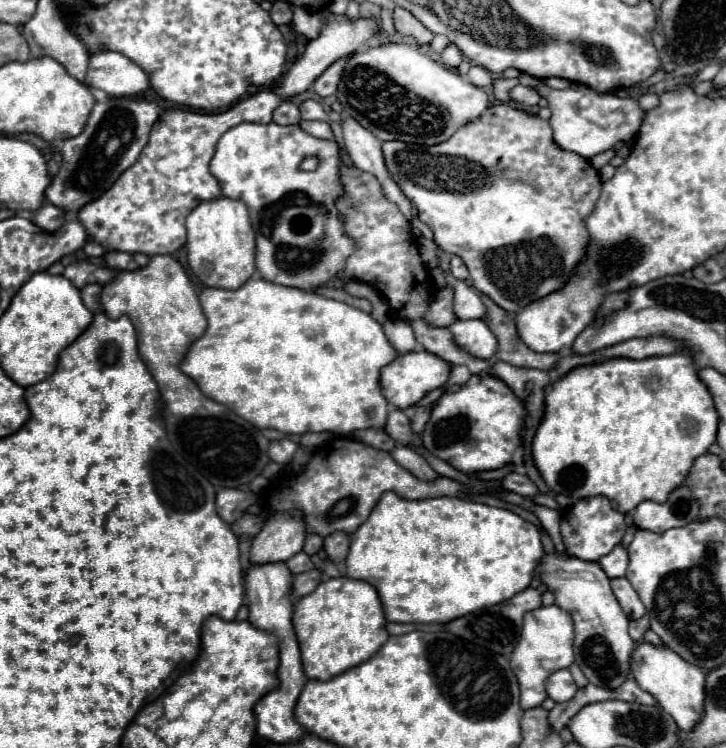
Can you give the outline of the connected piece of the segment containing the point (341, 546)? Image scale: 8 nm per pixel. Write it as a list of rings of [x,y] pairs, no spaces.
[[[335,532],[335,534],[327,536],[323,548],[325,548],[325,554],[329,560],[333,560],[335,564],[341,564],[349,552],[349,534]]]

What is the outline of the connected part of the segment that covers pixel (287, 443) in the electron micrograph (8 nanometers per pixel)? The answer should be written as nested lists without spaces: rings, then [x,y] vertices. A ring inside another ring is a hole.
[[[281,438],[281,440],[273,440],[271,444],[269,444],[269,458],[273,460],[273,462],[277,462],[277,464],[289,464],[291,462],[291,458],[293,458],[293,454],[295,454],[295,450],[297,450],[297,444],[295,442],[291,442],[289,438]]]

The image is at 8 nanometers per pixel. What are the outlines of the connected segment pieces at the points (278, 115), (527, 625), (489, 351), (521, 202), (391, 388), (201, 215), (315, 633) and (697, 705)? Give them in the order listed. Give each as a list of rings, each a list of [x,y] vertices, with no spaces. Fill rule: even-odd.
[[[285,100],[279,104],[279,108],[273,112],[273,122],[275,124],[299,124],[299,108],[295,102]]]
[[[541,606],[533,612],[525,614],[523,630],[521,630],[521,640],[517,642],[513,654],[511,654],[511,664],[513,672],[519,680],[521,686],[521,708],[537,708],[541,702],[547,698],[545,692],[545,680],[549,674],[569,668],[573,664],[573,622],[571,616],[553,606]]]
[[[457,320],[449,326],[453,342],[475,358],[491,360],[497,350],[497,340],[483,320]]]
[[[497,104],[497,106],[487,108],[479,120],[475,120],[467,126],[461,126],[449,140],[445,140],[441,144],[417,146],[417,144],[405,144],[405,142],[383,142],[383,154],[385,154],[385,164],[387,164],[393,180],[401,186],[403,194],[415,204],[419,218],[433,230],[435,242],[439,244],[439,248],[443,248],[449,254],[459,256],[468,268],[472,285],[485,296],[489,296],[497,306],[505,308],[507,312],[521,312],[521,308],[529,306],[533,300],[541,300],[541,298],[561,290],[569,282],[569,276],[573,276],[573,270],[577,268],[577,264],[581,264],[581,260],[585,260],[585,248],[589,246],[589,232],[585,228],[585,216],[589,216],[589,212],[593,212],[593,208],[599,200],[601,178],[589,160],[577,156],[575,152],[565,152],[563,148],[557,148],[557,144],[553,144],[553,130],[539,116],[531,118],[531,116],[523,114],[521,110],[515,110],[507,104]]]
[[[427,350],[399,354],[391,364],[381,368],[381,392],[391,406],[395,406],[399,410],[407,410],[409,406],[417,404],[431,390],[445,386],[447,376],[449,376],[449,364]]]
[[[219,198],[199,204],[187,216],[187,262],[193,274],[213,288],[237,290],[255,272],[255,232],[241,200]]]
[[[347,576],[323,580],[309,596],[299,598],[293,608],[293,628],[301,648],[305,676],[309,680],[331,680],[369,660],[389,638],[385,624],[377,590],[371,584]]]
[[[641,642],[631,656],[631,674],[635,682],[649,692],[659,706],[673,716],[677,726],[683,732],[689,732],[703,712],[703,700],[705,700],[705,672],[677,656],[667,646],[655,646],[649,642]]]

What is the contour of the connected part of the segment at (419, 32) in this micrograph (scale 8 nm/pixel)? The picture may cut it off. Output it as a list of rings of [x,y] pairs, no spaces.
[[[395,8],[395,30],[399,36],[413,36],[417,44],[429,44],[433,40],[433,34],[407,10]]]

